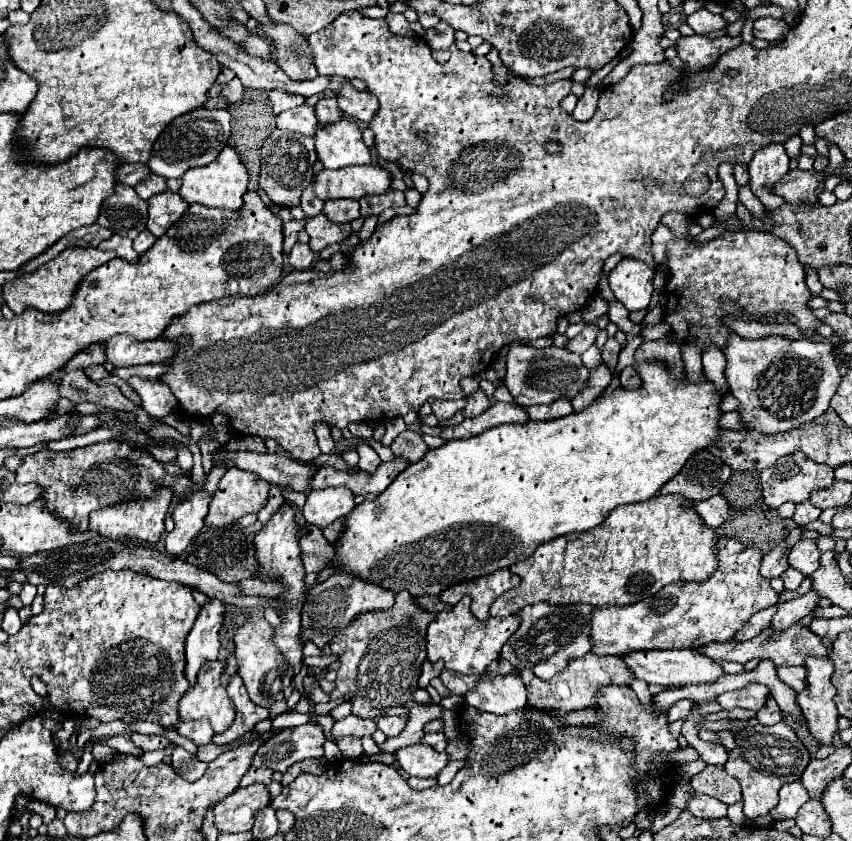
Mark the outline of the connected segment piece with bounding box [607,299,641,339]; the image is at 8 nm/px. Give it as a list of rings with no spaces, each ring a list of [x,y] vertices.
[[[615,299],[609,301],[609,313],[607,313],[607,315],[609,315],[609,319],[611,319],[619,329],[623,329],[623,331],[629,333],[627,339],[631,339],[633,335],[637,335],[637,333],[641,331],[641,327],[629,319],[629,311],[627,311],[619,301],[615,301]]]

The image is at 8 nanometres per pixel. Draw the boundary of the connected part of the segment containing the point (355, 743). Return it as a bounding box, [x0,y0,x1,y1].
[337,737,361,759]

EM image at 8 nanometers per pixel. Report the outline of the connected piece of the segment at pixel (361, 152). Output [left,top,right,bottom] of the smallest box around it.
[315,119,371,169]

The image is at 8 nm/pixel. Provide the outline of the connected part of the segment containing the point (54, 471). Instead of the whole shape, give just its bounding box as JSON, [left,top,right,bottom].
[17,441,193,531]

